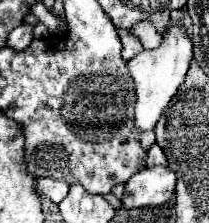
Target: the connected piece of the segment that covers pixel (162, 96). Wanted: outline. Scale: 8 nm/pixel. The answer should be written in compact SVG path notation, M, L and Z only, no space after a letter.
M182 24L170 26L166 32L162 32L162 42L156 50L142 50L128 62L128 70L134 78L136 86L136 128L140 132L154 130L160 114L176 94L178 86L184 82L184 76L188 72L188 66L192 62L192 40L186 34Z

